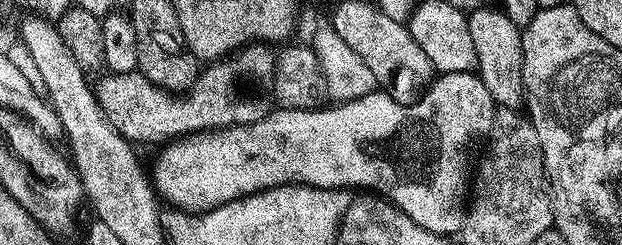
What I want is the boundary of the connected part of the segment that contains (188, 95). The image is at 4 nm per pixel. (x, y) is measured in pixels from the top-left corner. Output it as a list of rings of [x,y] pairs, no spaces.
[[[257,42],[228,58],[208,63],[194,86],[182,94],[158,88],[138,70],[104,75],[99,88],[97,84],[99,106],[107,121],[136,145],[159,146],[188,132],[252,124],[265,118],[273,108],[276,53],[267,48],[270,47],[266,43]]]

